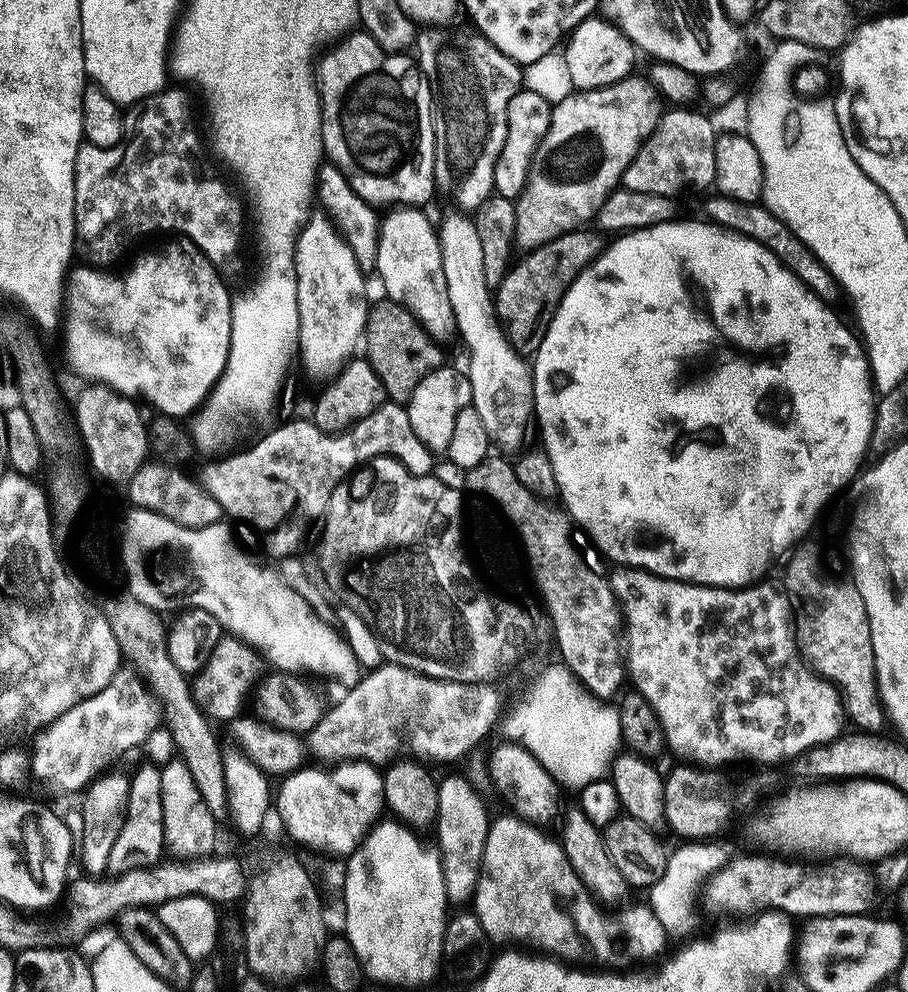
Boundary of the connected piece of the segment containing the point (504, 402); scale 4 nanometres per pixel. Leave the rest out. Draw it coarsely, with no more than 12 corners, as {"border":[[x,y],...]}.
{"border":[[473,217],[439,224],[470,407],[495,447],[536,411],[532,370],[504,335]]}

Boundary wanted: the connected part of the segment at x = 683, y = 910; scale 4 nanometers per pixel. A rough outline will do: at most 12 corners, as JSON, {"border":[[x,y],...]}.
{"border":[[684,842],[646,902],[669,939],[689,939],[694,894],[716,872],[708,842]]}

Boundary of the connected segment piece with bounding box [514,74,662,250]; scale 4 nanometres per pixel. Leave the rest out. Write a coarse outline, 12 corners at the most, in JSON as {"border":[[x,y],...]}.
{"border":[[639,74],[555,101],[515,247],[585,227],[658,126]]}

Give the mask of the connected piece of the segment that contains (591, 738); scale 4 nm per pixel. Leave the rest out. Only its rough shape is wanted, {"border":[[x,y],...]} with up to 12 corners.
{"border":[[563,663],[509,714],[520,743],[565,789],[609,775],[617,705]]}

